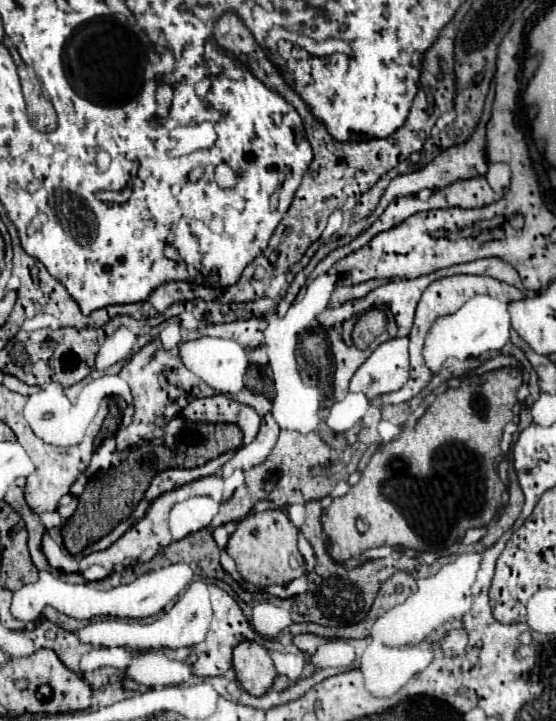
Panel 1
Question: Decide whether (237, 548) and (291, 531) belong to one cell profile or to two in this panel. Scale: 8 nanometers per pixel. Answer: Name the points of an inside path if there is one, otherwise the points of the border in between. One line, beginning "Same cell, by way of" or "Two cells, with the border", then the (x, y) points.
Same cell, by way of (264, 551)

